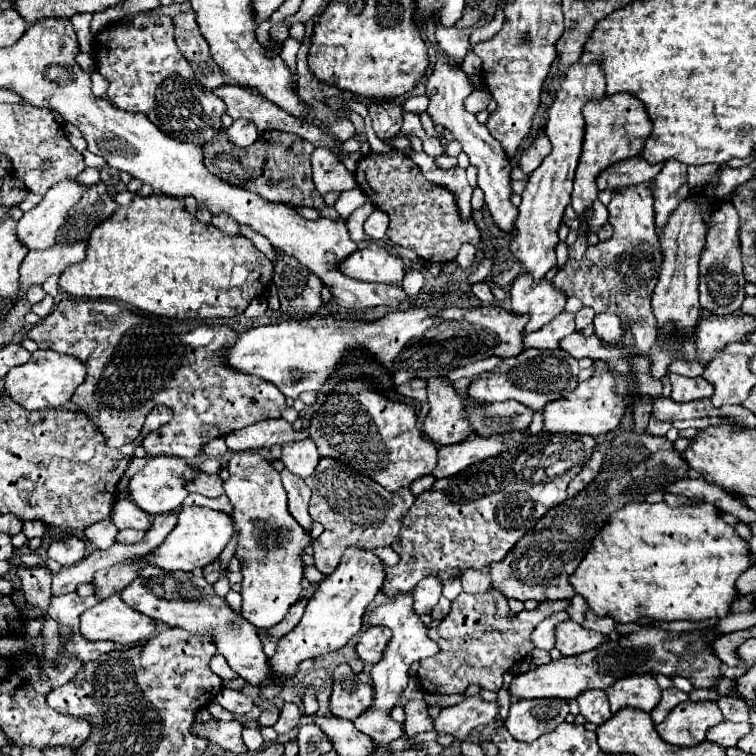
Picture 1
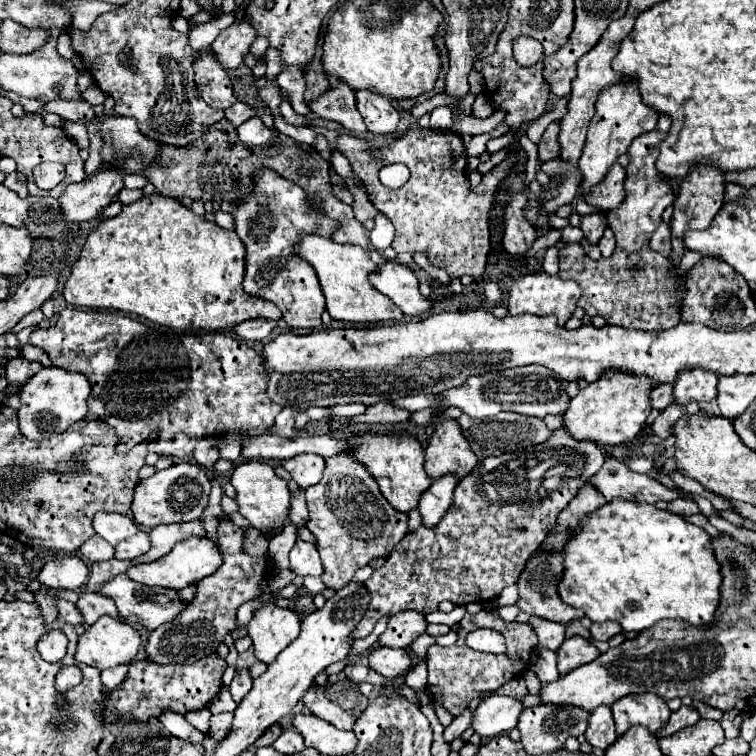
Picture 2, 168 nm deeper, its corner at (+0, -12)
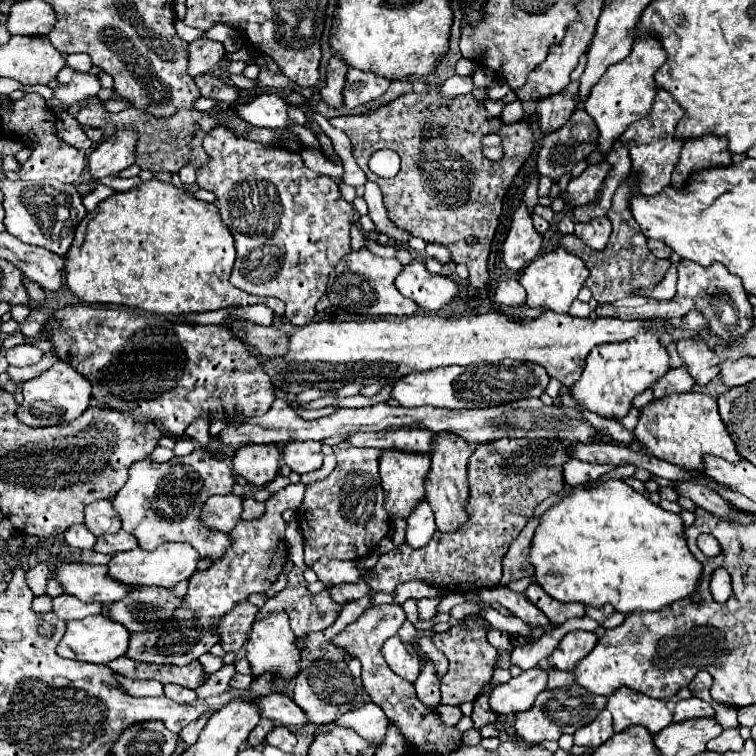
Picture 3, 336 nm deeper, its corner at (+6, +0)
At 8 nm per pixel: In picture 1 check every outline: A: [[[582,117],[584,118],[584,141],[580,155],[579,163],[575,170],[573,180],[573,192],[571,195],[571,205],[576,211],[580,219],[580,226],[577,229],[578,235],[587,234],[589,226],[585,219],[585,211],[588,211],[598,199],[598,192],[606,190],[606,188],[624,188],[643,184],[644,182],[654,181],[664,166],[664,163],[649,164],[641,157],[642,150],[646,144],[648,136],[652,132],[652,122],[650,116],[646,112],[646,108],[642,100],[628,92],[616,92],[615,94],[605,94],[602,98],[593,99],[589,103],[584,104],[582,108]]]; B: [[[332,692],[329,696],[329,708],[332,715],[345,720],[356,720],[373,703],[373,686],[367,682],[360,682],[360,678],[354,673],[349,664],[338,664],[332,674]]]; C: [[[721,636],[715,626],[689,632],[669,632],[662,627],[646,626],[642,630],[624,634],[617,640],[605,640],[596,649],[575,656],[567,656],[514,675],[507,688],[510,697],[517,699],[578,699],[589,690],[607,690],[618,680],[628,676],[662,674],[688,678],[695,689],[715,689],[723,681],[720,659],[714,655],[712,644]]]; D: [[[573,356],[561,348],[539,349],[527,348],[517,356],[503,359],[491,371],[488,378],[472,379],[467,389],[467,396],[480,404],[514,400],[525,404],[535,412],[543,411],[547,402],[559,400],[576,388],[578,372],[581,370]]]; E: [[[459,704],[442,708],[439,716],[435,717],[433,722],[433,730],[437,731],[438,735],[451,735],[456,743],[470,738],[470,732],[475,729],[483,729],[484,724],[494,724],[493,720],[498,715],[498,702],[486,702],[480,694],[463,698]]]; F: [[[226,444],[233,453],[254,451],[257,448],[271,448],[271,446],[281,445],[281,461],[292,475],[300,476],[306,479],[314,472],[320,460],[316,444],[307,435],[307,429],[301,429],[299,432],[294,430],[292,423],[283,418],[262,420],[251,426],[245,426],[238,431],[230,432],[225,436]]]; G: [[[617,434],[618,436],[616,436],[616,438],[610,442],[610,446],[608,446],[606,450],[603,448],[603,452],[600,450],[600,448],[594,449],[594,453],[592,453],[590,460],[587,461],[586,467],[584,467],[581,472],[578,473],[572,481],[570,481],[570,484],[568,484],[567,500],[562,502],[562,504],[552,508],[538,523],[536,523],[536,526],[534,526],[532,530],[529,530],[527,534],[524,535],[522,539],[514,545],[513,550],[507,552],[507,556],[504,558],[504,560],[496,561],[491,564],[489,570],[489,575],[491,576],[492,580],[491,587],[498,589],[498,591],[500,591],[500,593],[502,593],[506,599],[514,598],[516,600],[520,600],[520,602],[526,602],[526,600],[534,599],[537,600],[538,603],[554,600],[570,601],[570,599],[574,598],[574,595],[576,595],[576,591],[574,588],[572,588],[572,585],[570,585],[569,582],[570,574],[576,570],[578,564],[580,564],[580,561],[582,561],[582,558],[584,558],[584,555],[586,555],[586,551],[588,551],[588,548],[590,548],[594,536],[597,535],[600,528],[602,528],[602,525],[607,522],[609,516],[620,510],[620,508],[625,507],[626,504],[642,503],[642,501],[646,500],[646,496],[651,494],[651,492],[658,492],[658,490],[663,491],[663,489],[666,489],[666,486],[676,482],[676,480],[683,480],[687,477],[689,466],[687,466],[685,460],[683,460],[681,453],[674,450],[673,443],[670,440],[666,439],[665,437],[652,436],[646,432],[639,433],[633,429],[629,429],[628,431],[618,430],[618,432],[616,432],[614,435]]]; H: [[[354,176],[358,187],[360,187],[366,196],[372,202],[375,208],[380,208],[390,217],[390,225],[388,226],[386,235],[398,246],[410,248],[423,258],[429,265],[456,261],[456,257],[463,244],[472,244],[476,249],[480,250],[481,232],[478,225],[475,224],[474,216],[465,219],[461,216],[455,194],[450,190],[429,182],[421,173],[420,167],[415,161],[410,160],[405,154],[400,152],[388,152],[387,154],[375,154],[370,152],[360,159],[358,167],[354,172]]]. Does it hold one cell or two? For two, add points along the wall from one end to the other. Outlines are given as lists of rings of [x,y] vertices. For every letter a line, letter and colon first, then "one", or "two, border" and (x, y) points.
A: two, border (640, 155), (632, 155), (606, 167), (595, 179), (599, 189)
B: one
C: one
D: one
E: one
F: two, border (308, 436), (306, 439), (289, 441), (281, 445)
G: two, border (603, 452), (603, 461), (599, 472), (585, 488), (576, 495), (567, 497)
H: one

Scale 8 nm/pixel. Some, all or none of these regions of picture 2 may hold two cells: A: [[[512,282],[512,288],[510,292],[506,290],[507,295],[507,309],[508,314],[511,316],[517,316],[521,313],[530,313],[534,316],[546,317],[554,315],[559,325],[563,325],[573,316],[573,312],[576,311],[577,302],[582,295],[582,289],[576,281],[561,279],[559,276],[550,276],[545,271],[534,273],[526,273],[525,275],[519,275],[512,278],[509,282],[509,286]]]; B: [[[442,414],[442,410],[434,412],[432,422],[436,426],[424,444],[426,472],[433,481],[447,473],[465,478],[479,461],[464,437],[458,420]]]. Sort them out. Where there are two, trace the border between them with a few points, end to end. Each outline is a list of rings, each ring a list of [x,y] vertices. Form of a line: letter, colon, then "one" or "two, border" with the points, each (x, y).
A: one
B: one

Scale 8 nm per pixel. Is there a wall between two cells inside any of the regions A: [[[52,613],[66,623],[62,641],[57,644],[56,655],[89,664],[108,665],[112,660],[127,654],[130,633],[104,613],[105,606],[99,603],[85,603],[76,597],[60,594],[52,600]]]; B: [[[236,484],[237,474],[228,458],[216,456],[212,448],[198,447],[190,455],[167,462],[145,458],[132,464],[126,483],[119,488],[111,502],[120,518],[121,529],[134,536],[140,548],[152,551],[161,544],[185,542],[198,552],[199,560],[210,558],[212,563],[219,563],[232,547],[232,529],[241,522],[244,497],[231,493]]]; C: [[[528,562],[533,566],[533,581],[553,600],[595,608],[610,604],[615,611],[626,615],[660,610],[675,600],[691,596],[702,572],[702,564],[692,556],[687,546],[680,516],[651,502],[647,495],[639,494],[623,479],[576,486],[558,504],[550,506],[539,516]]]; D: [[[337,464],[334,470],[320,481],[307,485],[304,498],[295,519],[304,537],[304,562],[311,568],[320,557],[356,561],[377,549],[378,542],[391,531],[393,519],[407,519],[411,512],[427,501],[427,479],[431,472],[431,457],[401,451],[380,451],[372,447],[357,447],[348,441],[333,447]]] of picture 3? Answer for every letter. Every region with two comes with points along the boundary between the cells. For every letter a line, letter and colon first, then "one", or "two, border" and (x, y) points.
A: two, border (103, 612), (89, 614), (81, 619), (73, 619), (66, 623)
B: two, border (231, 493), (212, 495), (203, 505), (201, 513), (202, 522), (207, 527), (230, 533)
C: one
D: two, border (382, 451), (378, 460), (378, 474), (383, 494), (383, 509), (391, 520)

